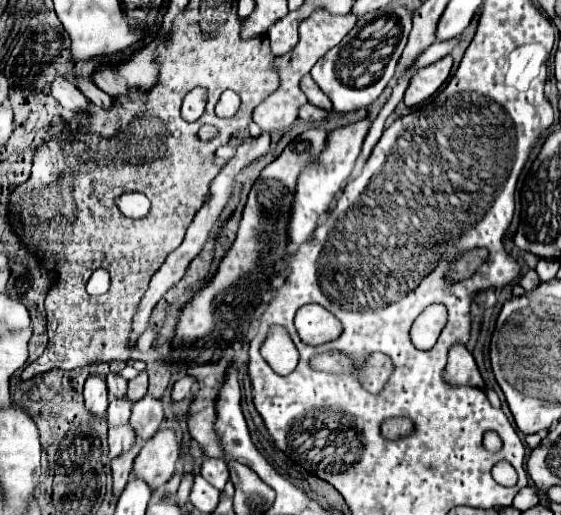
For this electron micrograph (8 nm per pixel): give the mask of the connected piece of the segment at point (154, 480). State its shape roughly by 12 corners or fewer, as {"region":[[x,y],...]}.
{"region":[[157,430],[135,458],[133,474],[151,488],[173,476],[181,448]]}

